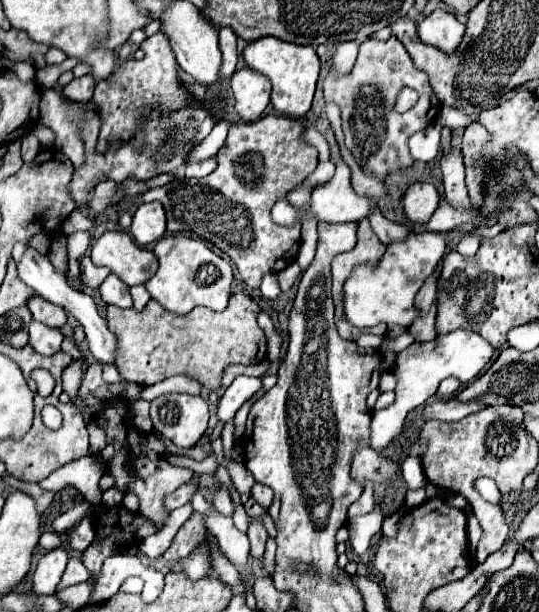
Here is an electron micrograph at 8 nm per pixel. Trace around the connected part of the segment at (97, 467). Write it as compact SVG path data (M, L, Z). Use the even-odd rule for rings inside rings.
M84 456L80 460L74 460L56 472L52 472L46 480L40 482L44 490L58 492L62 486L70 484L74 486L84 500L88 500L92 506L102 504L102 492L98 488L98 480L104 474L104 464L98 456Z

